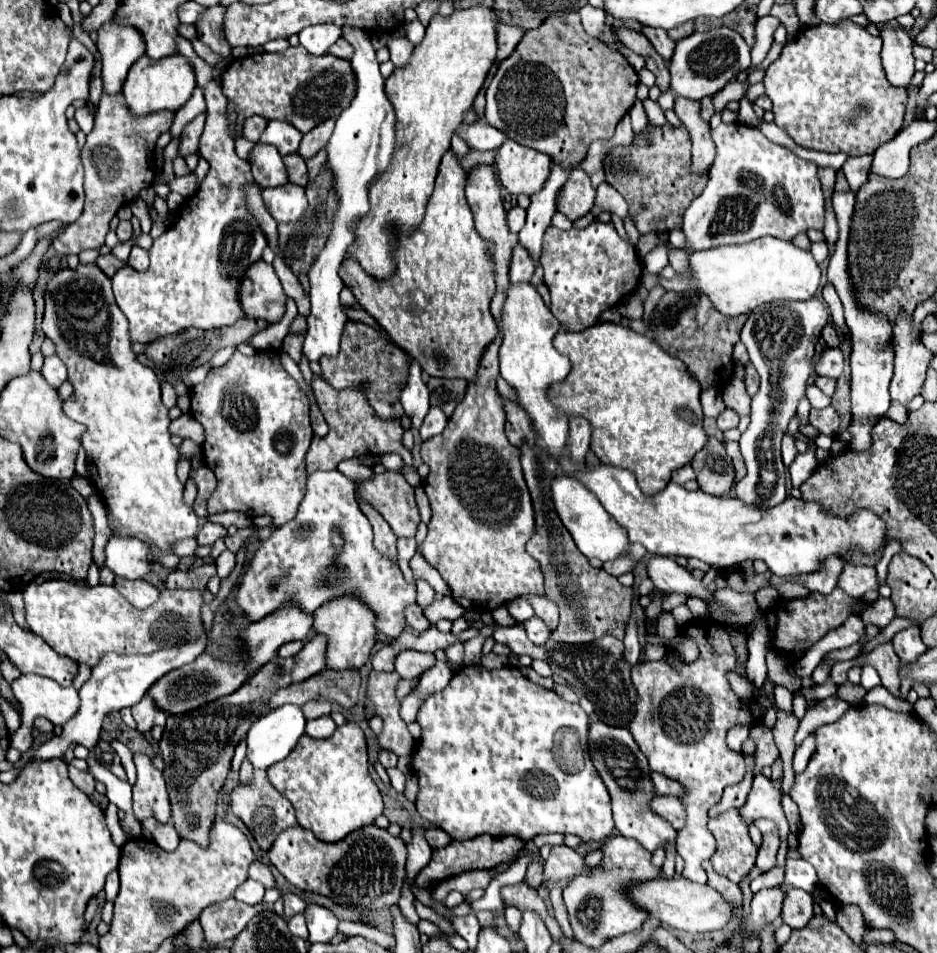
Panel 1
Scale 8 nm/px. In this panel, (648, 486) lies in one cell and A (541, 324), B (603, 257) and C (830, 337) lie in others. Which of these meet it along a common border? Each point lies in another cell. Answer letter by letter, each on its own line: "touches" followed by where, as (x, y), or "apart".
A: touches (559, 381)
B: touches (579, 330)
C: apart

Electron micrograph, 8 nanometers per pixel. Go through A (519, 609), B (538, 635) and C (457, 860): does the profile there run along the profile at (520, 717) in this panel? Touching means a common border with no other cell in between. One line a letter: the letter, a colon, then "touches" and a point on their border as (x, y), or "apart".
A: apart
B: apart
C: touches (491, 836)

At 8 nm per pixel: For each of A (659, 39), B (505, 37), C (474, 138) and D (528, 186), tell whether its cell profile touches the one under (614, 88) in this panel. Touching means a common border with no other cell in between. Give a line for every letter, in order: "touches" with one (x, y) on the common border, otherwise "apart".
A: apart
B: touches (515, 47)
C: touches (495, 127)
D: touches (532, 148)

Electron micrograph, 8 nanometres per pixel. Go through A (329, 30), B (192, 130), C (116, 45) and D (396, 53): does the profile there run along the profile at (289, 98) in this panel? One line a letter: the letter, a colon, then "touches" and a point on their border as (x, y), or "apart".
A: touches (310, 52)
B: apart
C: apart
D: apart

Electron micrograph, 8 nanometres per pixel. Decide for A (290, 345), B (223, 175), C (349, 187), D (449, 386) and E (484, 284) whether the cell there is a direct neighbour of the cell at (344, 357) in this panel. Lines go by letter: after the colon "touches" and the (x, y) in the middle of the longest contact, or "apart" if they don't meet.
A: apart
B: apart
C: touches (339, 343)
D: apart
E: touches (403, 350)

